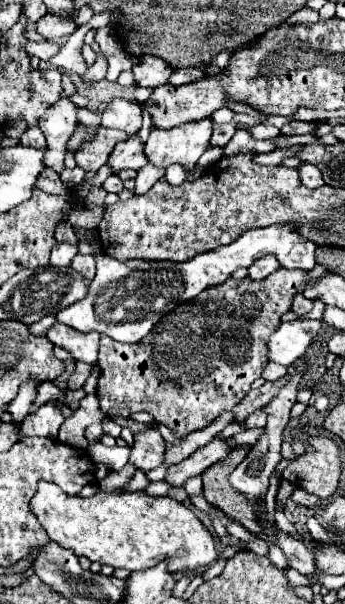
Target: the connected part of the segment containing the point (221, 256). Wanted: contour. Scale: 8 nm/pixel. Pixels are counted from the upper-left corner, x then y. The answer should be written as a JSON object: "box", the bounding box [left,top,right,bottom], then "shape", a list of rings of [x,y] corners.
{"box":[56,224,316,344],"shape":[[[276,224],[244,232],[240,240],[234,240],[224,248],[204,252],[184,264],[148,260],[120,262],[116,258],[108,258],[106,254],[98,254],[96,276],[88,288],[88,294],[76,304],[60,310],[56,314],[56,320],[78,332],[96,330],[104,336],[110,336],[112,340],[134,344],[140,342],[154,328],[154,324],[172,312],[178,304],[192,300],[208,286],[222,284],[232,276],[234,270],[252,266],[260,256],[274,254],[282,268],[298,268],[310,272],[316,266],[314,250],[316,246],[310,240],[300,240],[300,236],[296,236],[296,228],[292,228],[292,224]]]}

